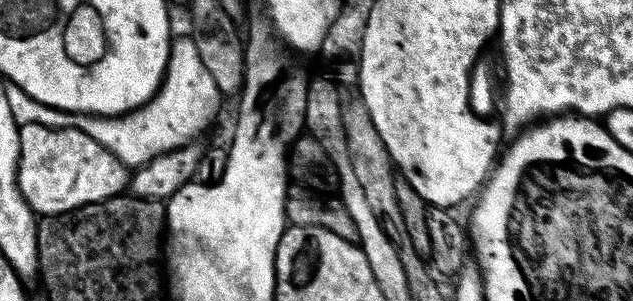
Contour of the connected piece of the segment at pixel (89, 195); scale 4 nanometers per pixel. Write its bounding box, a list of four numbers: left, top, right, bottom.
[17,124,131,216]

